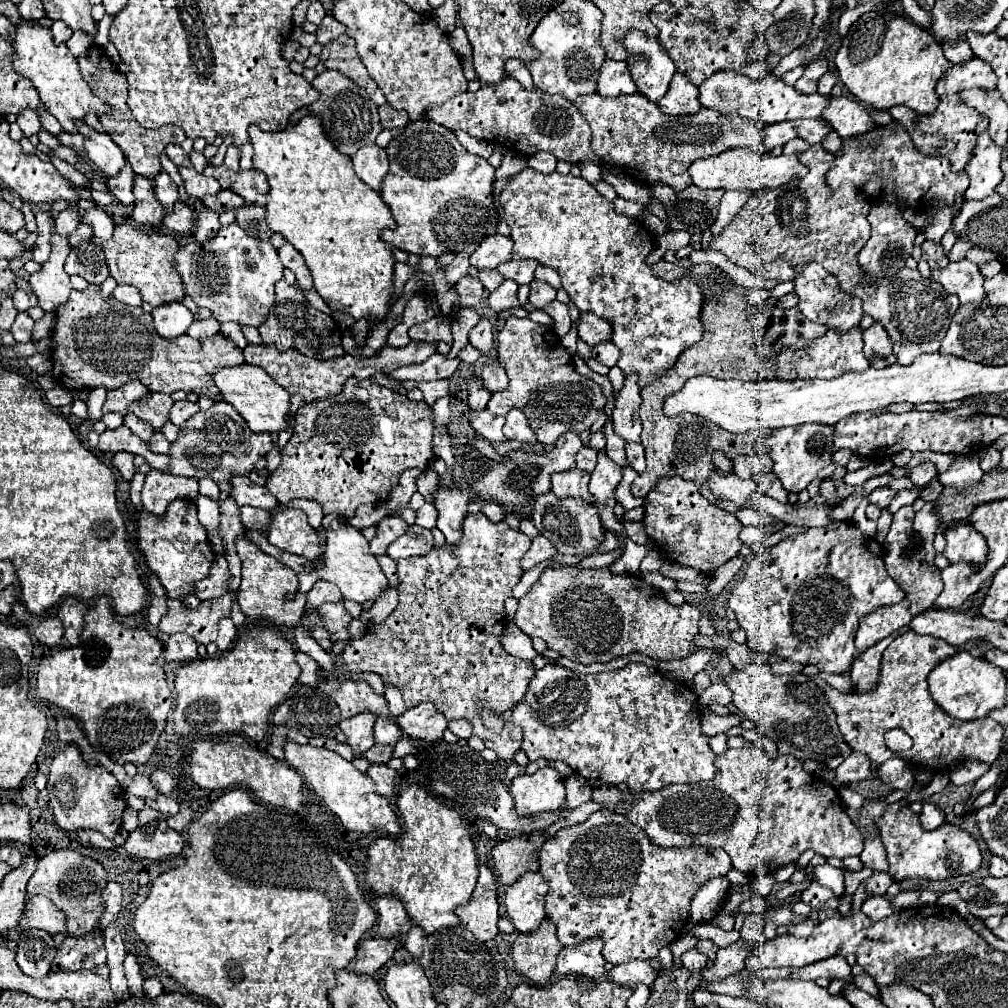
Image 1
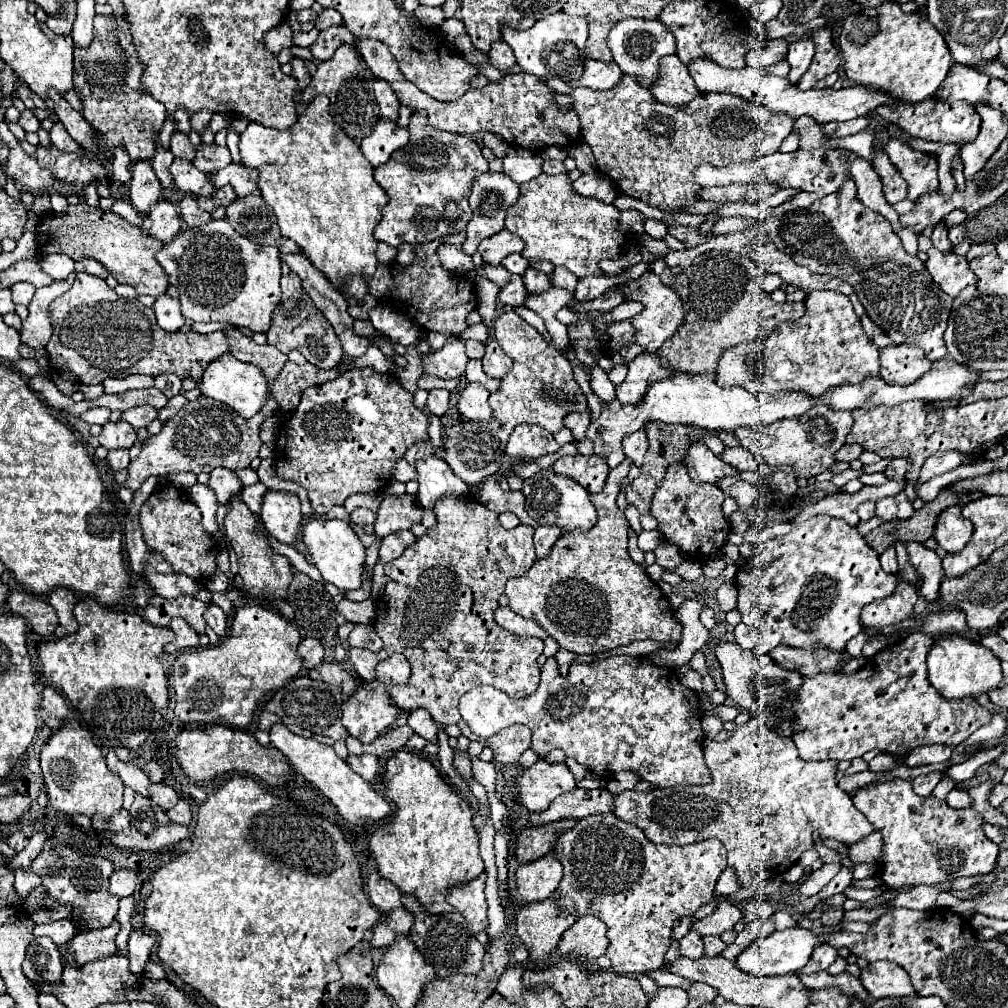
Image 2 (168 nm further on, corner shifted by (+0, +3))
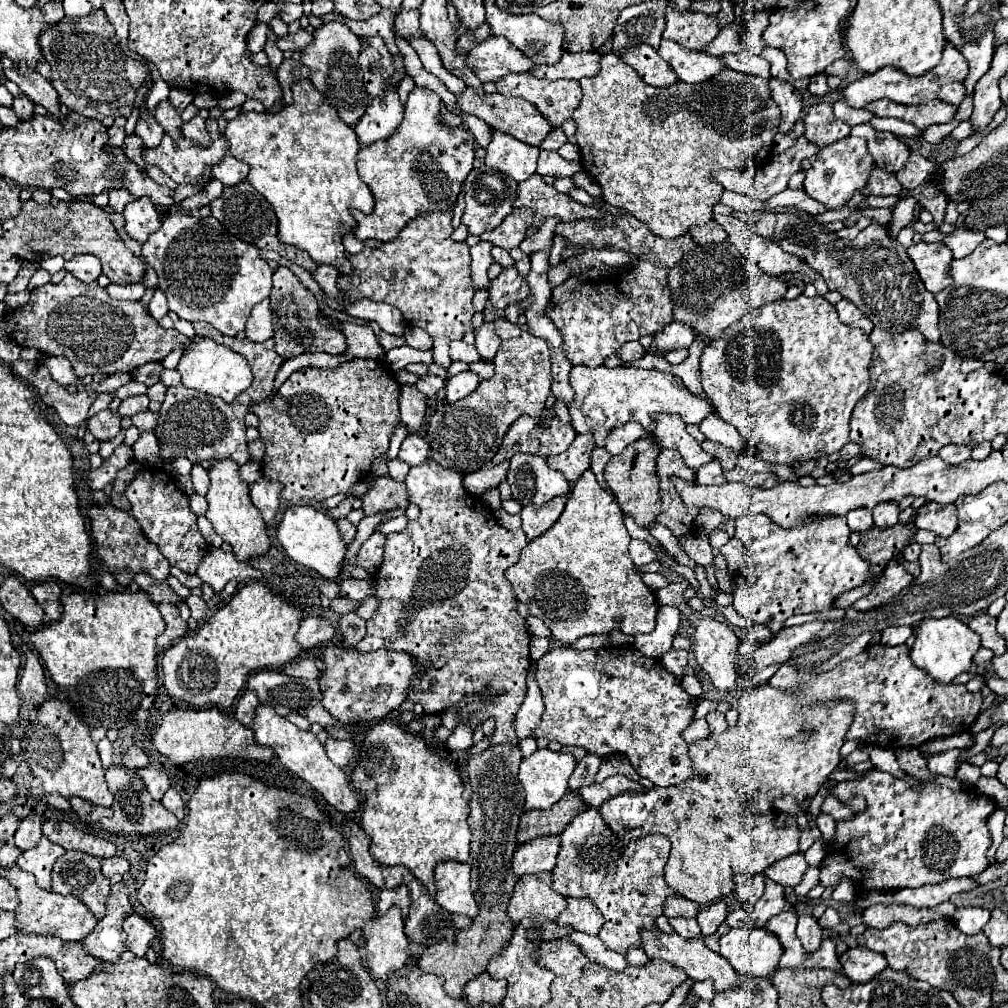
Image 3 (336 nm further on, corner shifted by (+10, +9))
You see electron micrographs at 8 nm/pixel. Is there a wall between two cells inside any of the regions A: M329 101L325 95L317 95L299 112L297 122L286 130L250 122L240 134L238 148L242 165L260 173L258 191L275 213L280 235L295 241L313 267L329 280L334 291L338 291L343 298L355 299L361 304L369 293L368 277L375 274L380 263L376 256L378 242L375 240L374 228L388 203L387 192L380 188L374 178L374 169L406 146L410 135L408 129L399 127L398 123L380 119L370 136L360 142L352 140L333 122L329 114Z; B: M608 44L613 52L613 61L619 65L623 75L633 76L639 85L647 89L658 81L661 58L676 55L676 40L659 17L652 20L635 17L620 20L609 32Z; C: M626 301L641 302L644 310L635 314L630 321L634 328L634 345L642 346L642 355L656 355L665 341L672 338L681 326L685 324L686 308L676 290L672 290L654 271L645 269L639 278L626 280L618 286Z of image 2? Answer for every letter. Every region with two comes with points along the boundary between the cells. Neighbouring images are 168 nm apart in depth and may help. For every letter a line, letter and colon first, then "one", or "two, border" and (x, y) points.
A: two, border (359, 142), (361, 155), (373, 169)
B: one
C: one

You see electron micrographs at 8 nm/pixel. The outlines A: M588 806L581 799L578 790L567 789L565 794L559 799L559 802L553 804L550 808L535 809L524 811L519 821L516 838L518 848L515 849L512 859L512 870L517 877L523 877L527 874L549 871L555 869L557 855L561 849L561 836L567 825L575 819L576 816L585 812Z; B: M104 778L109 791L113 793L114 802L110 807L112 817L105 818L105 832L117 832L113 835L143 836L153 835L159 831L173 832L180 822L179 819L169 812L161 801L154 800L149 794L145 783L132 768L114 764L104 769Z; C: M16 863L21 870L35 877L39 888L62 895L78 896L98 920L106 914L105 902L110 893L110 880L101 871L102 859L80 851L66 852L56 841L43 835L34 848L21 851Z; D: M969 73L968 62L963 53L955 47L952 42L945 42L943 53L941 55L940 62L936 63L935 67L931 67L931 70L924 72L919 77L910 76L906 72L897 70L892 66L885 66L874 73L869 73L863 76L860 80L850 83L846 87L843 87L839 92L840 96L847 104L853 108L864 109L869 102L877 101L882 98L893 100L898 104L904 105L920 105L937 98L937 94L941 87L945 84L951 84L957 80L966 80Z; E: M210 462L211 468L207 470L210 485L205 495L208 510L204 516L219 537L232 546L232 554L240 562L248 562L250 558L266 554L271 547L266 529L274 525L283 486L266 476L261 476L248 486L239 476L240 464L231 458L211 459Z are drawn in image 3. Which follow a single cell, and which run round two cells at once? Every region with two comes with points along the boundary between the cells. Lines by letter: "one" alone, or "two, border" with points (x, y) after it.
A: two, border (559, 834), (541, 835), (518, 845)
B: one
C: two, border (65, 851), (52, 865), (51, 890)
D: one
E: two, border (249, 486), (248, 495), (250, 501), (269, 525)

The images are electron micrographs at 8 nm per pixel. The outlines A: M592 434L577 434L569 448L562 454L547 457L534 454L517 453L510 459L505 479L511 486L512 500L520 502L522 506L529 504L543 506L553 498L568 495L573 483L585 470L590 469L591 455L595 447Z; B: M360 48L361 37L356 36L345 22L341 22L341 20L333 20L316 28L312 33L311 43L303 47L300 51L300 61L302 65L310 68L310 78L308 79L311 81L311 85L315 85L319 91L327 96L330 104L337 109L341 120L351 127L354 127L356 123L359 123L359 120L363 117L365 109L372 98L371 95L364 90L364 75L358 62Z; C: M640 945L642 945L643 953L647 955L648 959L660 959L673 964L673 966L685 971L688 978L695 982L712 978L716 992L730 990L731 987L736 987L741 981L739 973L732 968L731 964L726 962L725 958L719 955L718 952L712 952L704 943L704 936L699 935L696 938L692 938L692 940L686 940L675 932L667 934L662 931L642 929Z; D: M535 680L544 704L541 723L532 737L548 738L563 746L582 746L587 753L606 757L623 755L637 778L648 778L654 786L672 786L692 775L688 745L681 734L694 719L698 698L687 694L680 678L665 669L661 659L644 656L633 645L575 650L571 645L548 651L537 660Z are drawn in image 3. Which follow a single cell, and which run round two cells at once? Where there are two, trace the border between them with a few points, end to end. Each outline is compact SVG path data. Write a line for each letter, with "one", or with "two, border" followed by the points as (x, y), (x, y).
A: two, border (546, 459), (546, 463), (551, 468), (556, 469), (572, 483)
B: one
C: one
D: one

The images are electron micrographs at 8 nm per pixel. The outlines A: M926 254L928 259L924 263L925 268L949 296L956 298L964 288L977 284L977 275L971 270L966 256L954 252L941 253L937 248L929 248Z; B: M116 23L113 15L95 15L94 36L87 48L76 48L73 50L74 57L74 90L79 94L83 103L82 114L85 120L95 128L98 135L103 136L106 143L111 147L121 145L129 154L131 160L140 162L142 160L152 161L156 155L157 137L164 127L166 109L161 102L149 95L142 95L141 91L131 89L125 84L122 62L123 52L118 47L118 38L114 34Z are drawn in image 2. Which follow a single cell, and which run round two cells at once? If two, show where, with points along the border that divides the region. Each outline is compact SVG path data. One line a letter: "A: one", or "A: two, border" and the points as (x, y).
A: one
B: one

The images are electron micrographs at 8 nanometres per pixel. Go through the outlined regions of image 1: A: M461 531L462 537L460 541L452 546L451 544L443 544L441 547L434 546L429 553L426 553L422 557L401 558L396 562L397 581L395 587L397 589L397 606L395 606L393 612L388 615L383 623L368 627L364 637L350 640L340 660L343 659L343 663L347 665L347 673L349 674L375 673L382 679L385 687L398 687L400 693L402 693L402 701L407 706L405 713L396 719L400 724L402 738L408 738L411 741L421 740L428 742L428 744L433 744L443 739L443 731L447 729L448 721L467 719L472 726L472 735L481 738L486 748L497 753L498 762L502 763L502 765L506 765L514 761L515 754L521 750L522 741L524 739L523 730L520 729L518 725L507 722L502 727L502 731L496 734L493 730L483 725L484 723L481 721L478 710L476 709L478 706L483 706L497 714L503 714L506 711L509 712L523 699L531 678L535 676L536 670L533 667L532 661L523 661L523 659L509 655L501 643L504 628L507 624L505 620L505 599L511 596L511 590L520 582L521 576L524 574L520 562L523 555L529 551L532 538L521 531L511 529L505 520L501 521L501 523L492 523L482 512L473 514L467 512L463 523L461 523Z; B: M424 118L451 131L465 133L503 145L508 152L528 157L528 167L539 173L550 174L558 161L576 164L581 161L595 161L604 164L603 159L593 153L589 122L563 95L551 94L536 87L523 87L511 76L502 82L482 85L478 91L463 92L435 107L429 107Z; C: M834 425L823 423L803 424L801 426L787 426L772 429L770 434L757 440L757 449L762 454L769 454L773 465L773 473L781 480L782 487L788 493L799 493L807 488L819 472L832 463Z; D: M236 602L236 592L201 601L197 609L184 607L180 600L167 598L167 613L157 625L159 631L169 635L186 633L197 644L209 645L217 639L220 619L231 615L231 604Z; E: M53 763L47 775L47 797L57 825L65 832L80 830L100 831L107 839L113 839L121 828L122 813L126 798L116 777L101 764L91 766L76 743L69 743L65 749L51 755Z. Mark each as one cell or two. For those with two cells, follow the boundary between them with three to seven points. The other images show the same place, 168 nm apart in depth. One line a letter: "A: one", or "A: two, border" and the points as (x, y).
A: two, border (407, 709), (427, 701), (442, 714), (447, 722)
B: two, border (528, 157), (534, 152), (544, 150), (550, 152), (558, 160)
C: one
D: one
E: one

